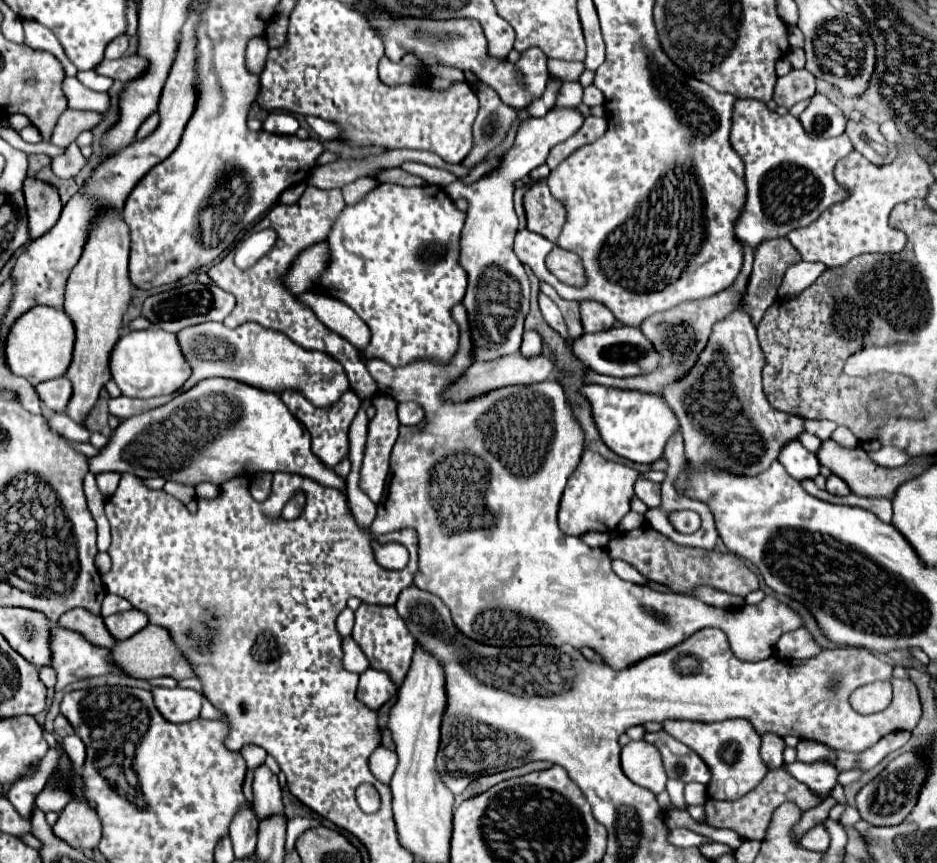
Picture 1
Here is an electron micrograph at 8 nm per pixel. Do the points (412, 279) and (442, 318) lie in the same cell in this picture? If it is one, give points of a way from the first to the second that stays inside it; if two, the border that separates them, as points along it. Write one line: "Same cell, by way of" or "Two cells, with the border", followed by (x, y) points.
Same cell, by way of (438, 312)

